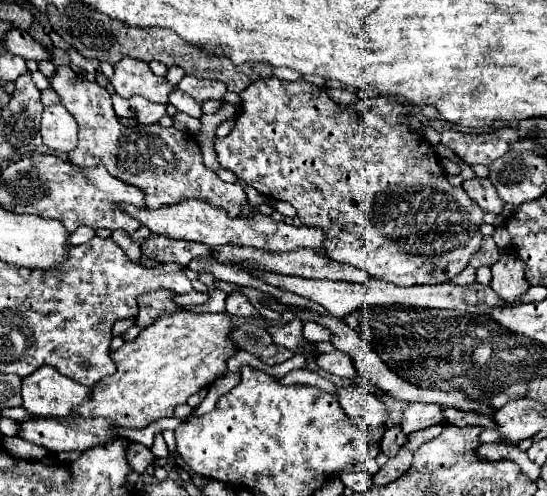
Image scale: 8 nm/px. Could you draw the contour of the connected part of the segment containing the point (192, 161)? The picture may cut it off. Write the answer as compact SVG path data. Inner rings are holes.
M69 66L57 68L51 86L79 126L79 142L77 148L69 152L69 162L81 168L105 166L115 178L141 188L147 194L147 208L153 210L195 198L225 210L229 218L241 216L241 208L247 202L243 186L239 182L227 184L209 170L203 164L201 148L193 136L173 126L123 126L113 112L109 92L95 82L77 82L77 74Z

